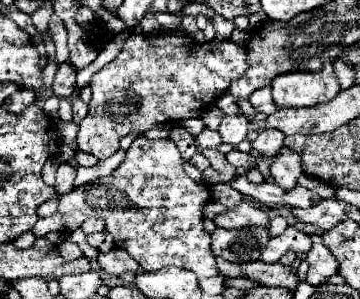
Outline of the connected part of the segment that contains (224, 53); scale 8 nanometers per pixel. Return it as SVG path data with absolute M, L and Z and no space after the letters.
M160 33L152 37L132 35L126 39L120 55L92 75L90 81L92 99L88 103L88 115L84 117L84 121L80 121L76 139L78 149L84 153L92 153L98 159L108 159L118 149L120 139L128 133L148 131L156 125L168 121L174 123L202 113L230 87L230 81L242 77L244 69L246 69L246 49L232 41L210 47L206 43L196 43L190 35L180 35L180 33L178 35Z

